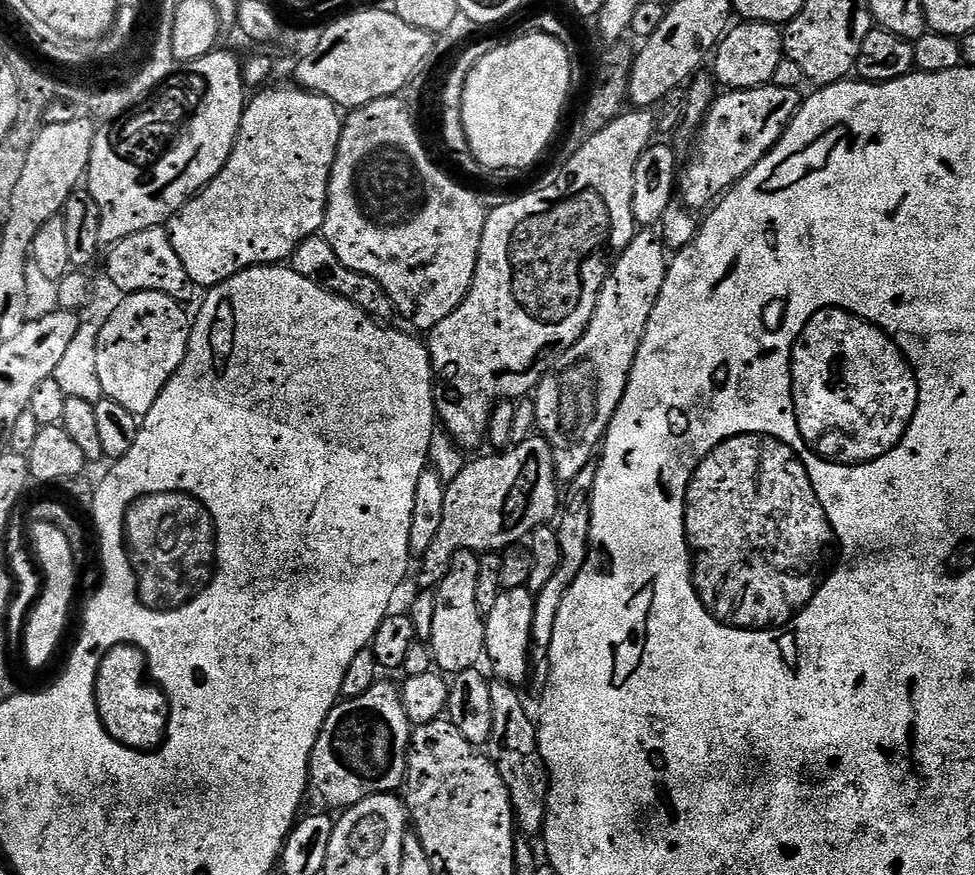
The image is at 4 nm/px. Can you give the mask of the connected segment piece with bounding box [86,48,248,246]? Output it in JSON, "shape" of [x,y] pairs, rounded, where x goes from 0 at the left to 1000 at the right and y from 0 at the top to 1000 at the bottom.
{"shape":[[[222,55],[194,72],[193,82],[182,81],[146,119],[128,128],[121,139],[99,147],[88,198],[88,218],[101,232],[104,280],[114,281],[143,263],[169,257],[235,183],[254,115],[249,72],[236,58]]]}

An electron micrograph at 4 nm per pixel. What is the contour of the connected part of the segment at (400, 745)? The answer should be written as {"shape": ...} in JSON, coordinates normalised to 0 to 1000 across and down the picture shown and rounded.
{"shape":[[[387,779],[367,798],[350,799],[338,811],[326,848],[322,848],[316,877],[319,904],[348,926],[361,923],[377,910],[405,906],[418,885],[418,849],[424,835],[405,781]]]}

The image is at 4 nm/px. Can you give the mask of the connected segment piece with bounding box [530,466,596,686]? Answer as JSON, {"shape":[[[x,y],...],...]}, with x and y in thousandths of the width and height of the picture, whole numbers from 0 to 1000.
{"shape":[[[605,533],[601,537],[597,537],[597,542],[593,542],[593,546],[589,546],[582,554],[581,561],[576,567],[578,582],[574,585],[574,599],[572,598],[572,602],[570,603],[572,624],[574,625],[574,649],[568,654],[568,661],[564,661],[564,665],[554,677],[549,678],[550,691],[548,693],[548,715],[546,717],[544,773],[547,778],[550,776],[552,779],[551,783],[554,784],[562,779],[562,744],[564,743],[564,734],[568,734],[568,711],[572,711],[572,697],[576,693],[576,683],[581,683],[581,674],[585,674],[585,670],[589,670],[589,661],[593,661],[593,656],[597,656],[597,647],[601,647],[601,642],[603,641],[605,592],[607,591],[607,561],[609,560],[610,550],[611,536]]]}

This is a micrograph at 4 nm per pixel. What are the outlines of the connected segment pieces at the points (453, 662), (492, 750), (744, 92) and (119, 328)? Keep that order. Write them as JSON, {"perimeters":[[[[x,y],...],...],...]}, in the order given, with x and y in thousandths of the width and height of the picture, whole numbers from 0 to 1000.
{"perimeters":[[[[475,629],[468,631],[455,657],[455,664],[449,670],[447,691],[445,693],[445,715],[441,739],[446,762],[455,770],[469,770],[487,765],[497,753],[496,735],[498,720],[497,701],[490,693],[490,663],[492,656],[492,635]]],[[[506,776],[502,789],[506,803],[506,829],[498,851],[498,863],[511,885],[515,885],[515,894],[523,907],[525,931],[532,950],[543,958],[550,958],[558,949],[564,895],[562,878],[554,861],[552,827],[547,815],[546,818],[542,815],[542,809],[533,797],[534,787],[530,783]]],[[[794,95],[784,96],[781,101],[756,101],[735,109],[717,147],[718,166],[714,169],[714,179],[707,185],[703,197],[701,193],[695,206],[695,224],[702,237],[707,240],[729,239],[747,216],[753,214],[766,197],[773,194],[773,190],[777,190],[777,185],[800,161],[802,153],[808,147],[812,134],[821,125],[823,118],[821,109],[817,103],[799,101]]],[[[137,334],[124,343],[127,344],[116,354],[115,362],[102,371],[101,437],[105,437],[110,456],[121,459],[121,464],[129,464],[133,473],[146,478],[156,467],[158,459],[162,459],[162,450],[166,450],[170,437],[174,437],[191,409],[195,361],[189,358],[190,349],[186,344],[165,334]]]]}

